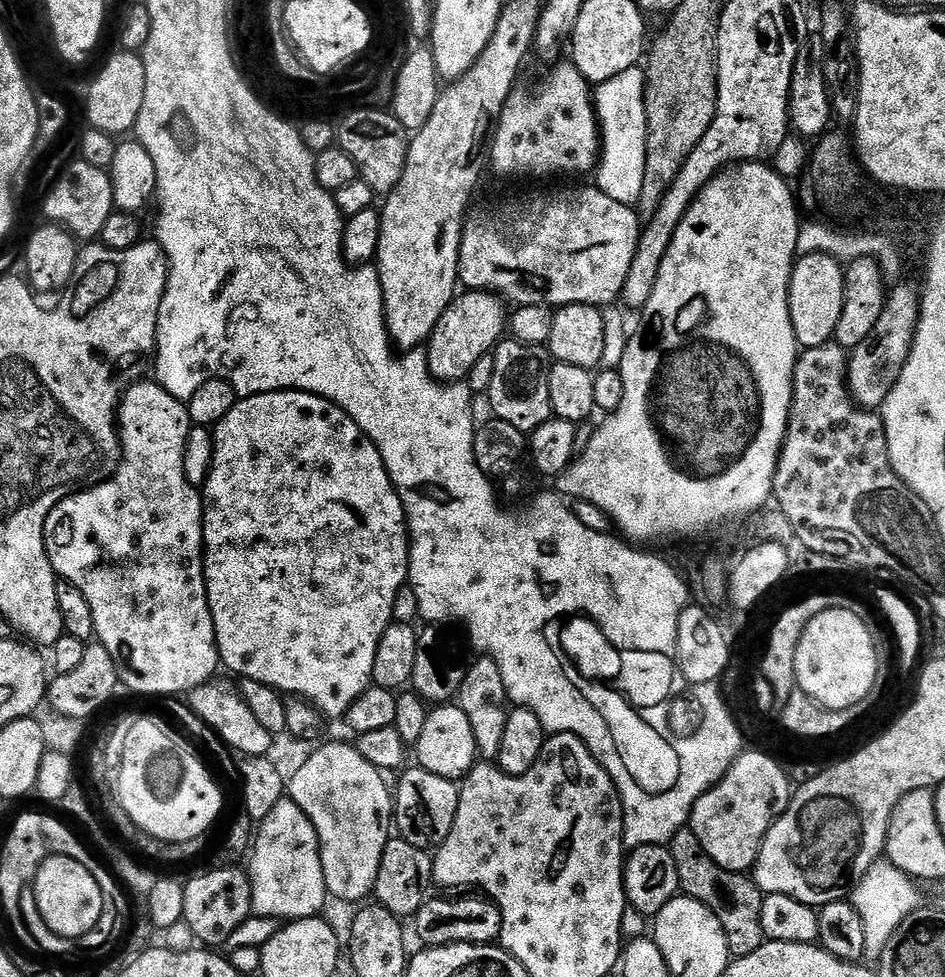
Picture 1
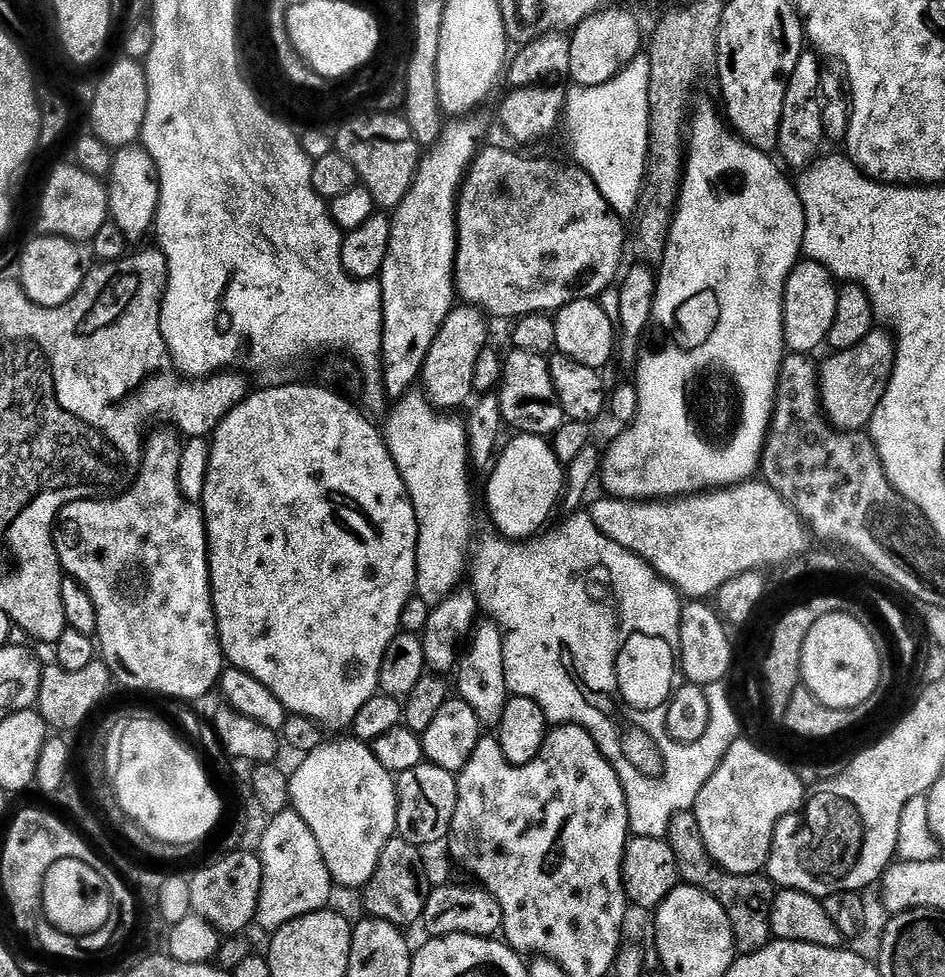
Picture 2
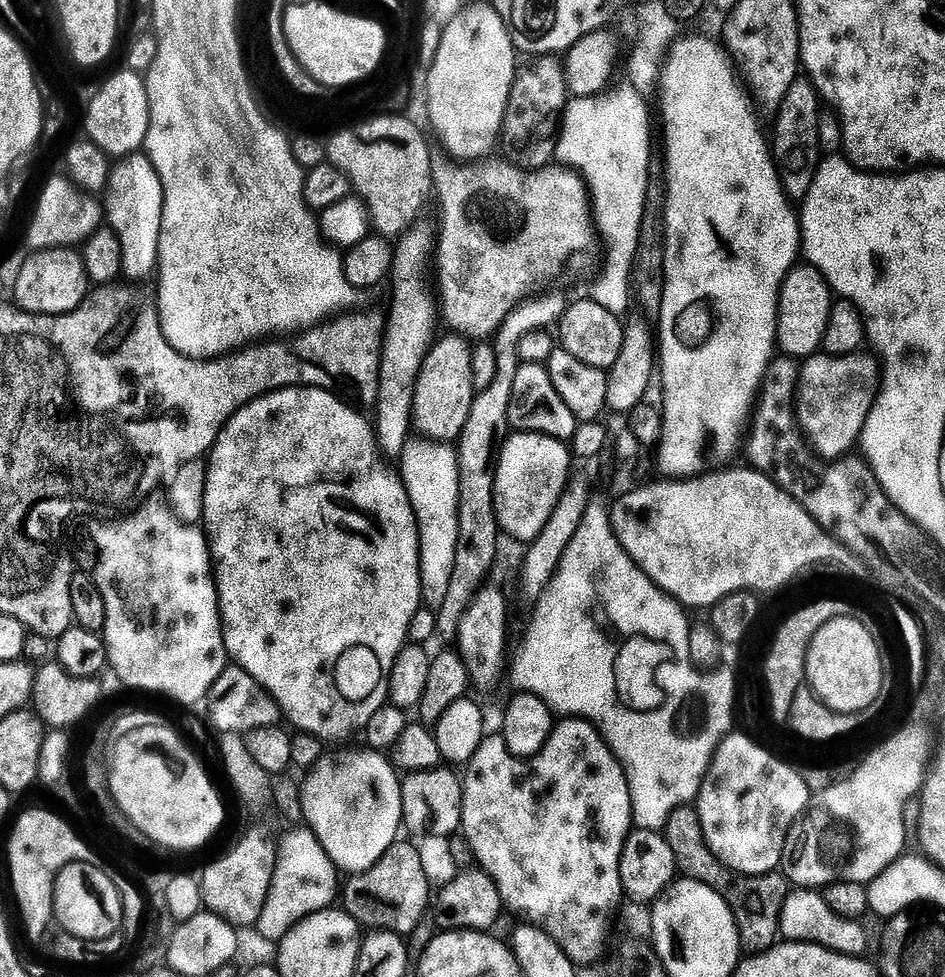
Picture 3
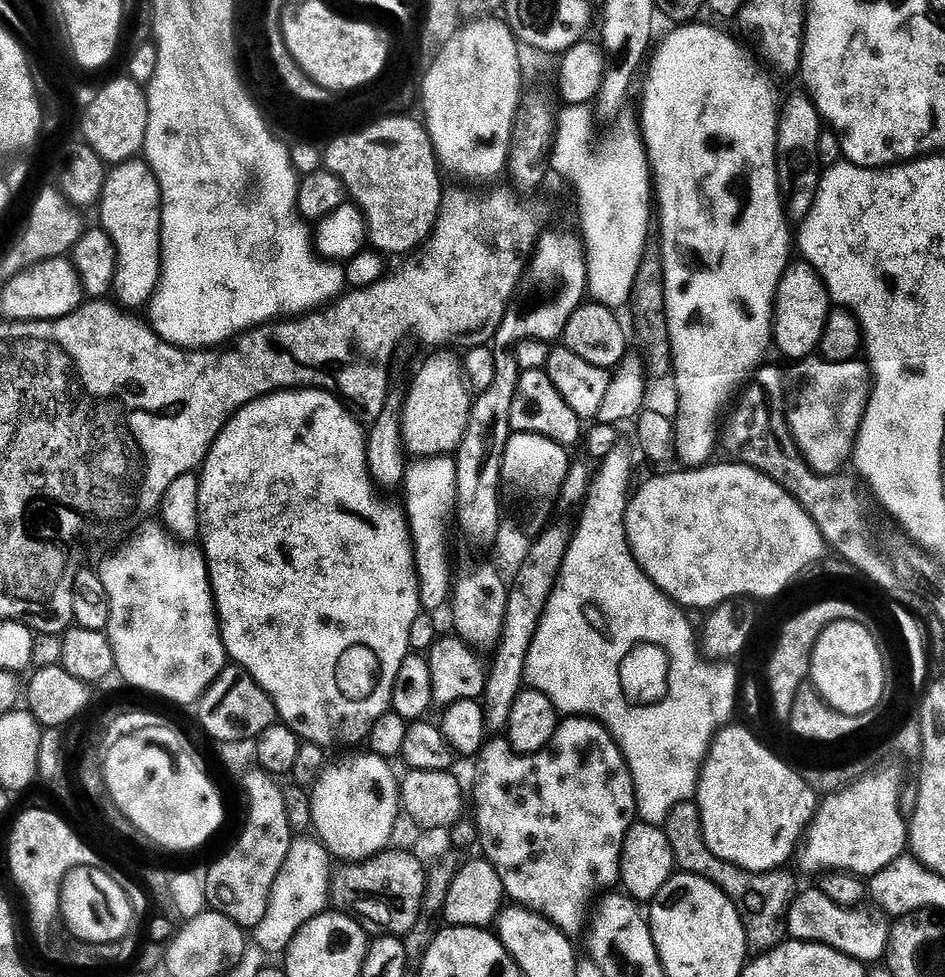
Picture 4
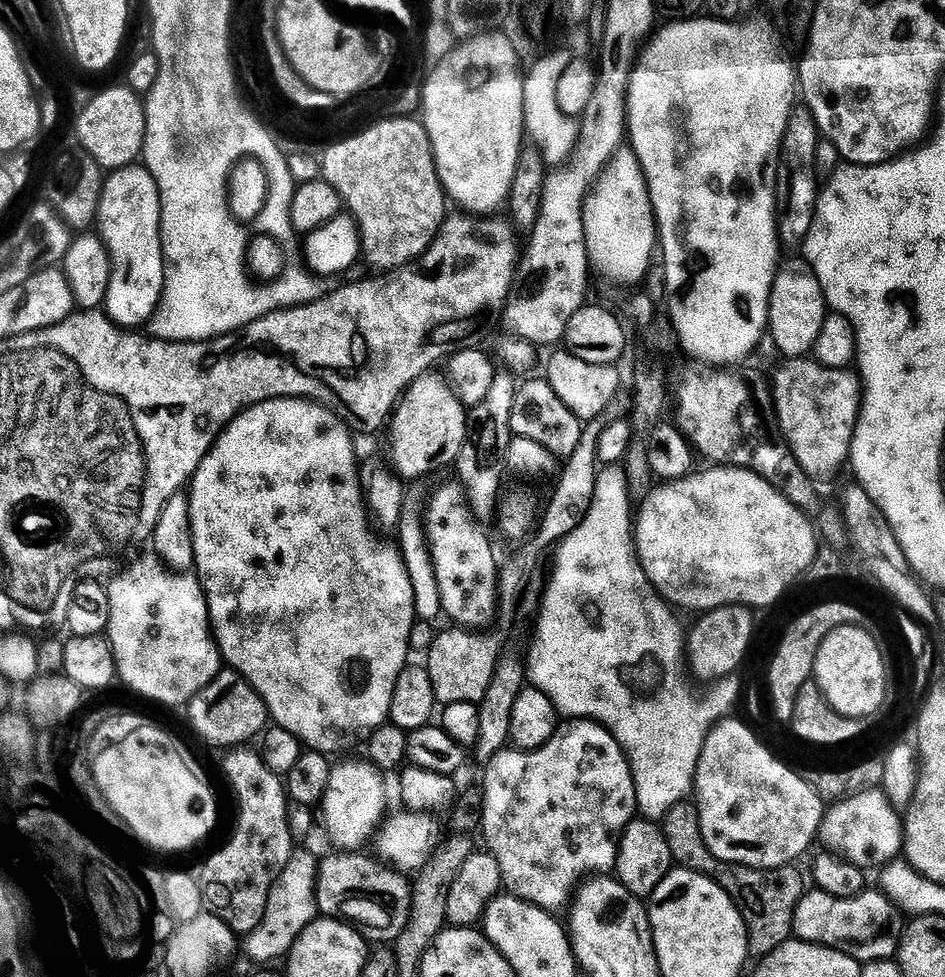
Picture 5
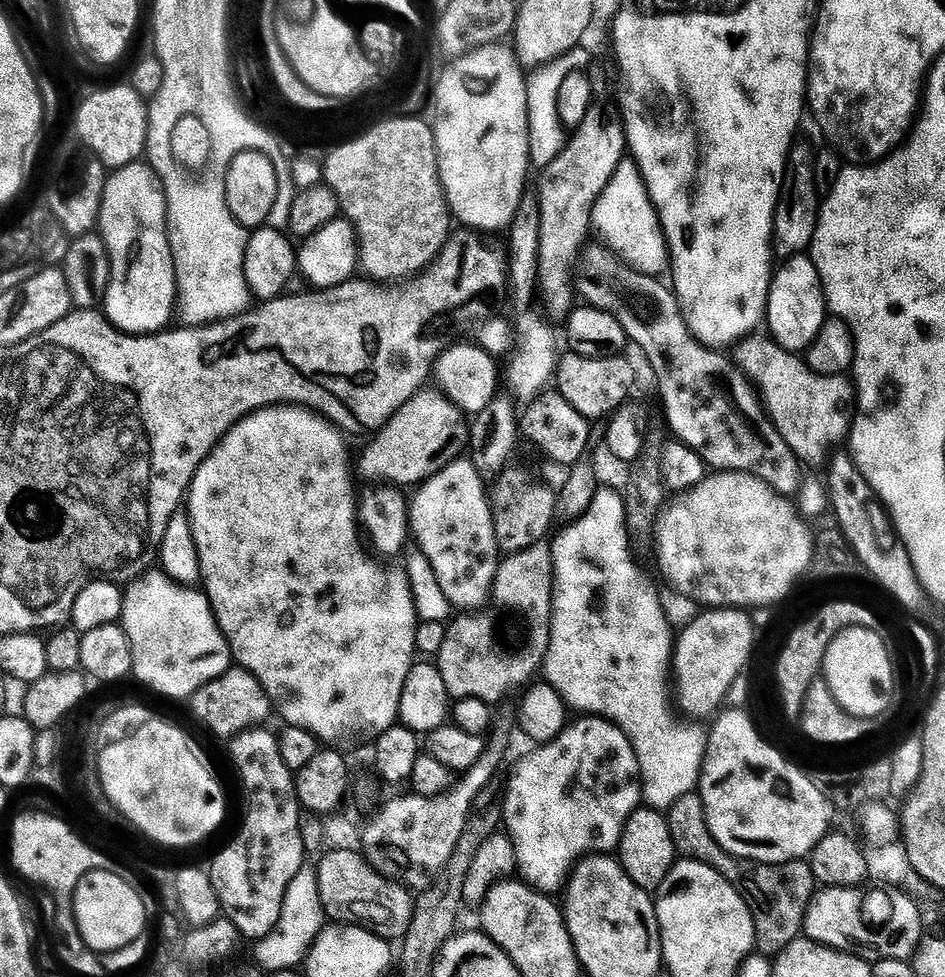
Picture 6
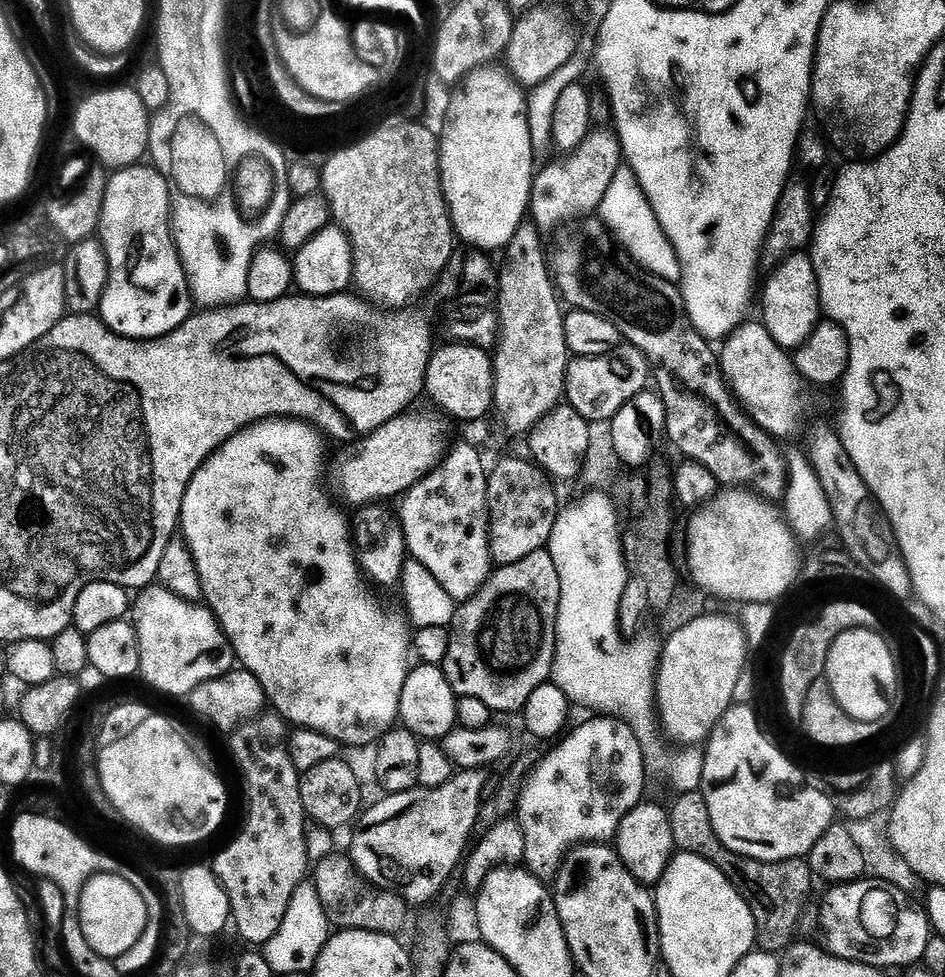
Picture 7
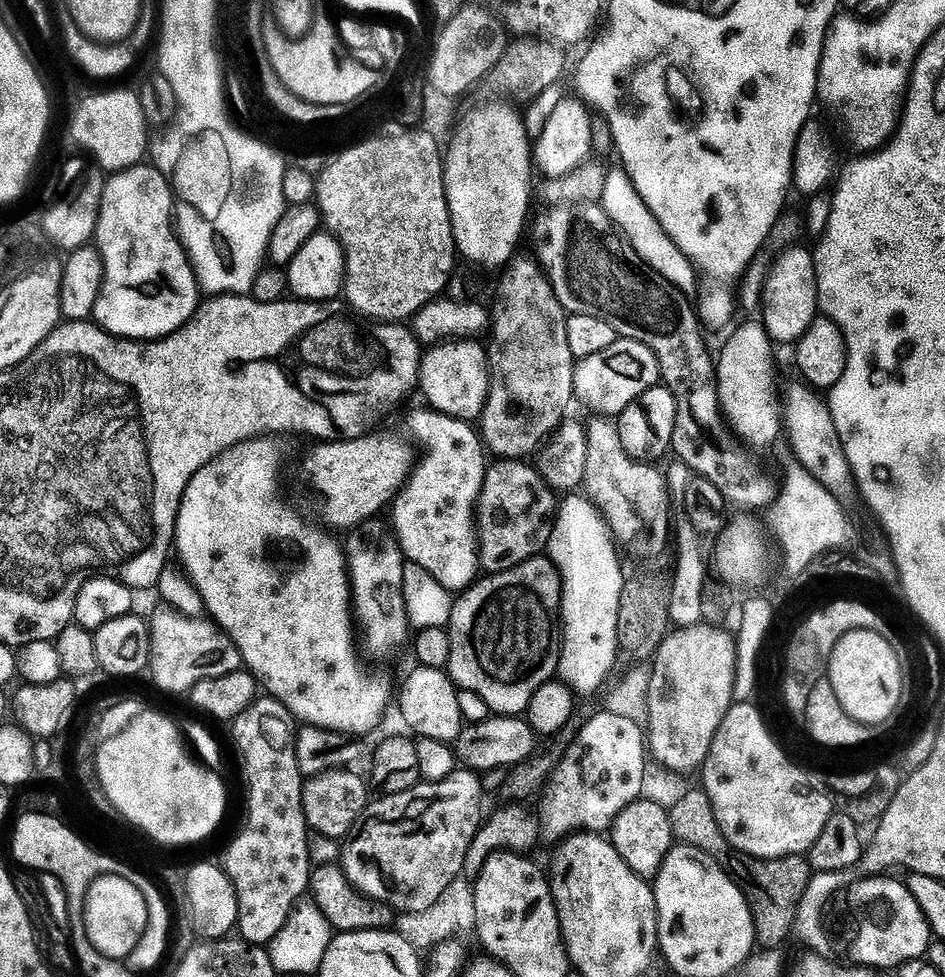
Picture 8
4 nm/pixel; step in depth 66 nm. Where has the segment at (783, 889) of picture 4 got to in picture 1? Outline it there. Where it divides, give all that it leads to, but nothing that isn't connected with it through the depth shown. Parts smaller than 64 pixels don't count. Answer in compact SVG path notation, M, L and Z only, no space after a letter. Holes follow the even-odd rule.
M686 826L674 834L670 847L674 867L678 869L680 892L714 910L714 918L718 918L718 922L722 922L722 930L726 930L728 950L733 957L754 954L754 950L766 943L762 930L762 902L765 893L761 892L755 879L743 872L731 872L718 866L718 862L706 854L702 842L698 842L691 827Z

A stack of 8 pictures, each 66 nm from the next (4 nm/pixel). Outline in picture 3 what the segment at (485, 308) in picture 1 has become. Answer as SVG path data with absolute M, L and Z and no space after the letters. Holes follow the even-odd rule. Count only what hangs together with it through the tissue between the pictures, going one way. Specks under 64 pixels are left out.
M441 335L433 343L432 349L428 351L426 362L422 362L422 370L418 374L416 383L412 415L417 429L428 428L426 434L429 439L456 442L462 434L462 426L466 426L466 418L470 418L470 406L474 399L473 345L463 335L448 335L452 336Z

